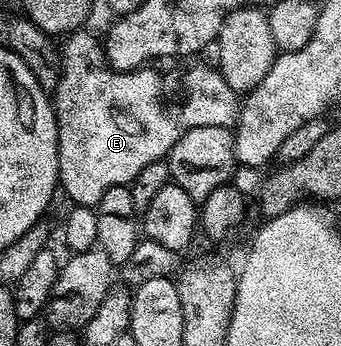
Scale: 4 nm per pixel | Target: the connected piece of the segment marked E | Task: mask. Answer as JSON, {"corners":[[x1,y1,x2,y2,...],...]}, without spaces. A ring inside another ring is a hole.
{"corners":[[73,31,67,35,61,51,61,76,54,91,56,124,59,128,58,184,73,205,95,207,110,188,131,185,147,164,165,159,190,128,235,127,241,103,237,91,226,84,215,65,196,62,193,66,184,67,183,63,178,62,168,70,158,70,155,66,113,70,99,37,86,31]]}

